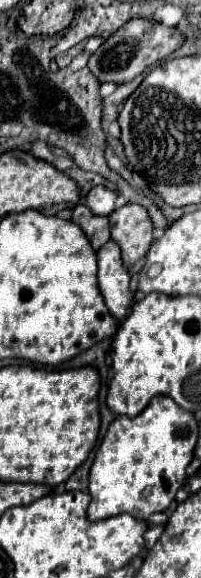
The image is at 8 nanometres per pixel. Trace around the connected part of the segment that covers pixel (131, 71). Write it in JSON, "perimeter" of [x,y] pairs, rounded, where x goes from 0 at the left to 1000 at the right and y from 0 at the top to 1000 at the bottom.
{"perimeter":[[[657,33],[617,47],[597,47],[527,74],[498,78],[478,92],[458,92],[438,106],[438,119],[498,144],[637,144],[706,123],[726,123],[746,112],[806,106],[856,88],[876,88],[905,78],[915,64],[866,47],[816,47],[726,33]]]}

